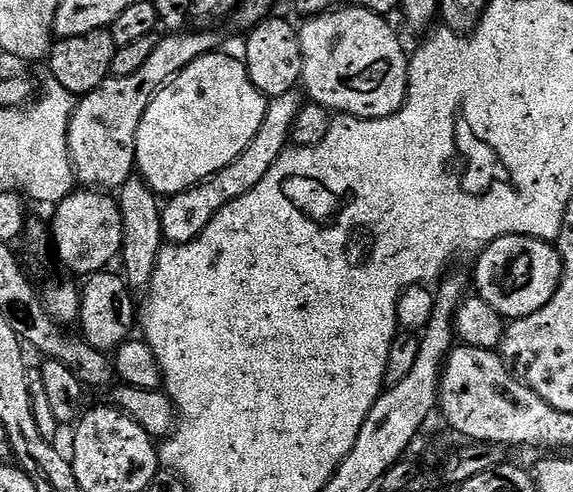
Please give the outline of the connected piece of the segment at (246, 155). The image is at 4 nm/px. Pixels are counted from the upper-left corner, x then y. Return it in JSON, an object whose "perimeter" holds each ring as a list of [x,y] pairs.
{"perimeter":[[[292,92],[268,101],[265,120],[261,120],[261,128],[257,128],[257,136],[253,136],[249,148],[245,148],[245,152],[241,152],[241,156],[237,156],[233,164],[225,164],[221,172],[209,176],[204,182],[198,182],[185,192],[170,195],[166,199],[161,213],[163,237],[168,243],[180,246],[197,240],[197,236],[201,236],[201,232],[209,228],[209,220],[213,220],[213,216],[217,216],[217,212],[221,212],[225,204],[233,204],[233,200],[241,200],[245,192],[253,192],[253,188],[257,188],[257,184],[265,180],[269,168],[273,168],[273,164],[277,164],[283,151],[288,149],[293,120],[301,105],[301,99],[297,95],[298,93]]]}

